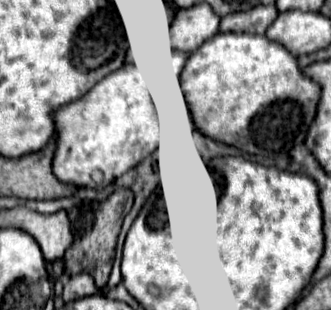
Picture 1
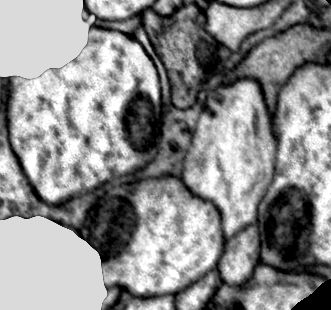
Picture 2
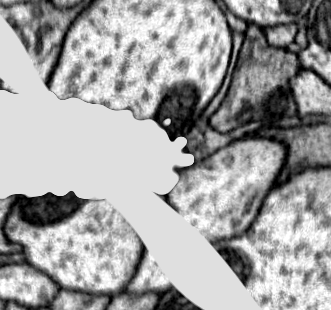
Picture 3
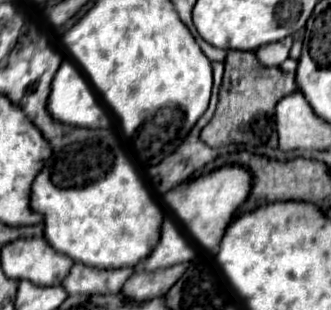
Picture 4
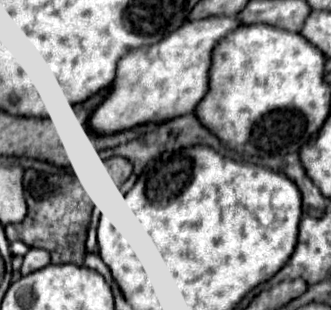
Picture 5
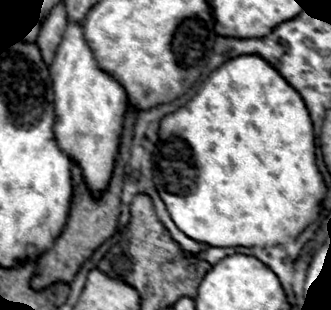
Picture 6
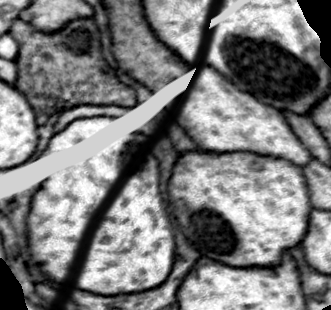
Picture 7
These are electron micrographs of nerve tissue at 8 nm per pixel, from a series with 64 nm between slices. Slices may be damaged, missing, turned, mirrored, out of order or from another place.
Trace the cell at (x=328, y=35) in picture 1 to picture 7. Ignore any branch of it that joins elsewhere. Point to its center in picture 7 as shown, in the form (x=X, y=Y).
(x=327, y=250)

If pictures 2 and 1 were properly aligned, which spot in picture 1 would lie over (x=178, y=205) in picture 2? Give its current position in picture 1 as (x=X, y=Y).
(x=214, y=100)

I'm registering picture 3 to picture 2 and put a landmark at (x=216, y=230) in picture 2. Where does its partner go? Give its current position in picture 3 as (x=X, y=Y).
(x=135, y=266)

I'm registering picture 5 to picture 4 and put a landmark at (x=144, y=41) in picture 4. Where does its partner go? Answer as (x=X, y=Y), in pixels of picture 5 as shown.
(x=184, y=270)

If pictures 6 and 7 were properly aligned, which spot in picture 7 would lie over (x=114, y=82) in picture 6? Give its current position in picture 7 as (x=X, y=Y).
(x=213, y=143)

